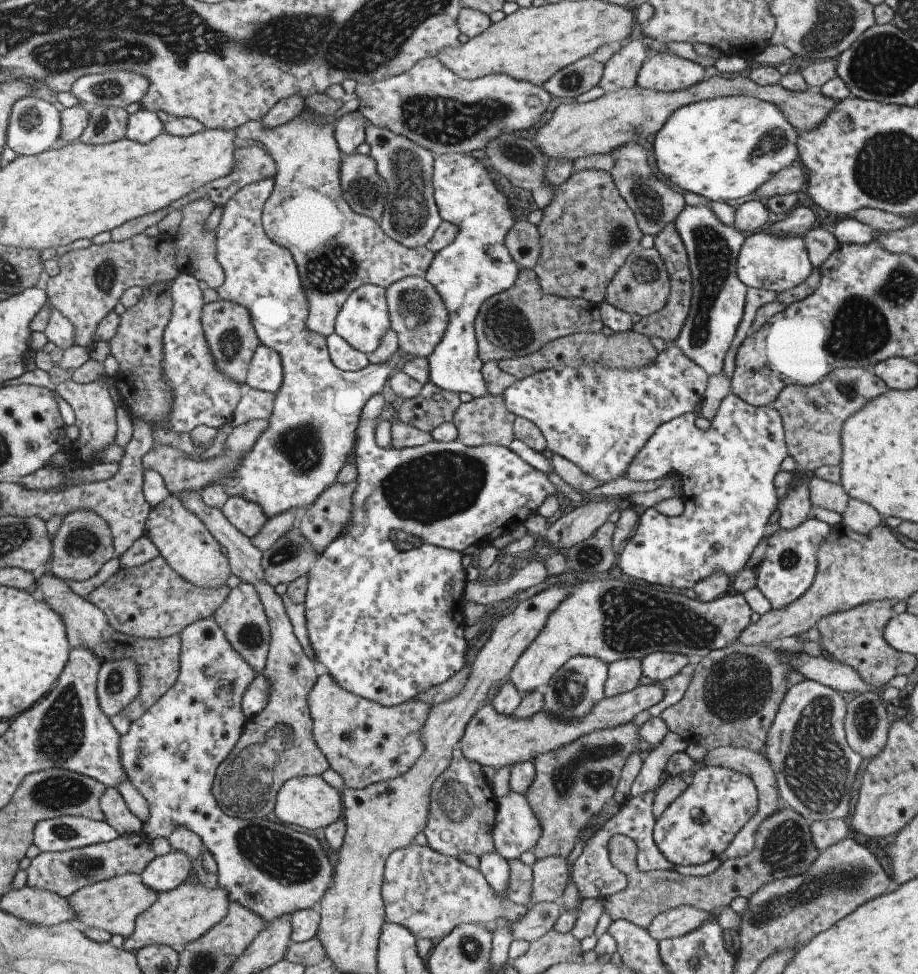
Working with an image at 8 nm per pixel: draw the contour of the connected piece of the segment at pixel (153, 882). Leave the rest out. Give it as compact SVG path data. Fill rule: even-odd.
M170 850L166 855L149 861L139 876L143 886L158 895L183 883L189 874L189 868L192 868L192 863L188 856Z

